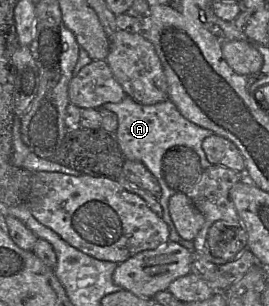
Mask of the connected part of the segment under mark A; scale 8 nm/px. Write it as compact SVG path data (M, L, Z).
M126 96L119 103L107 103L102 108L113 112L117 116L118 127L114 137L123 157L141 163L158 181L161 188L159 203L163 209L161 218L168 226L169 242L178 243L186 249L194 251L193 242L186 241L178 235L170 217L169 199L177 192L169 188L163 179L162 159L164 154L172 148L187 147L198 155L204 170L210 167L211 164L208 162L202 149L202 142L206 137L214 133L185 119L169 99L154 105L141 105Z

